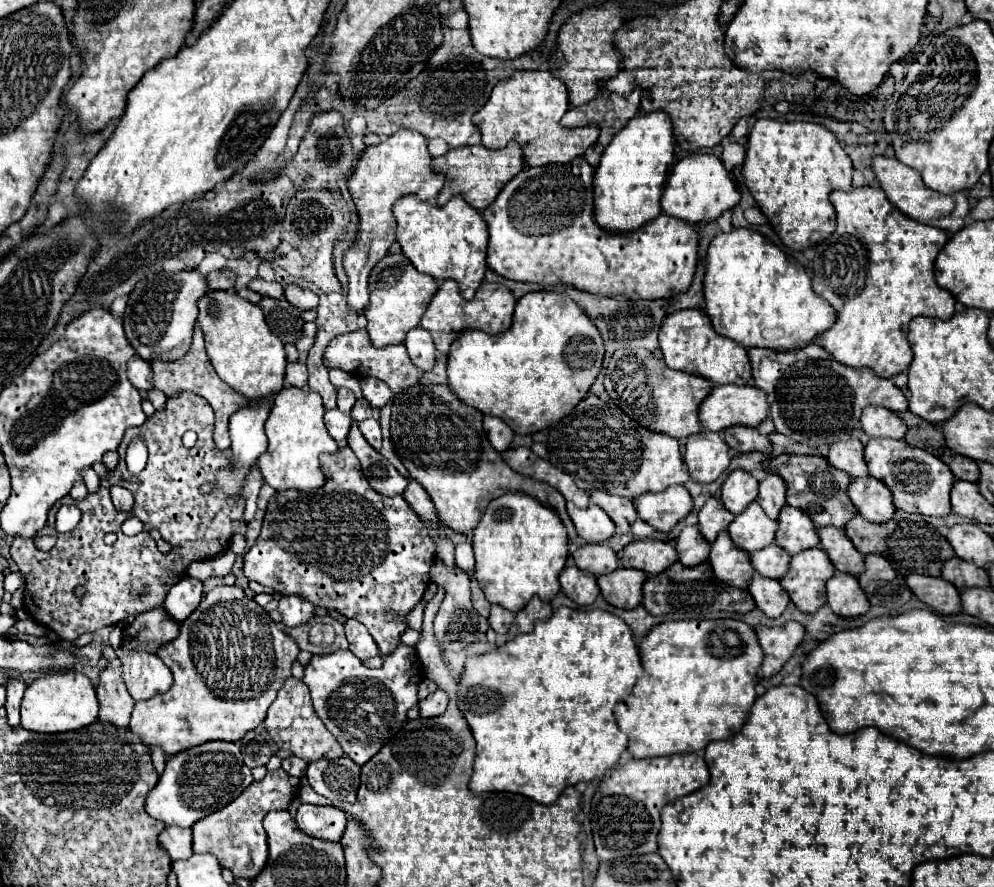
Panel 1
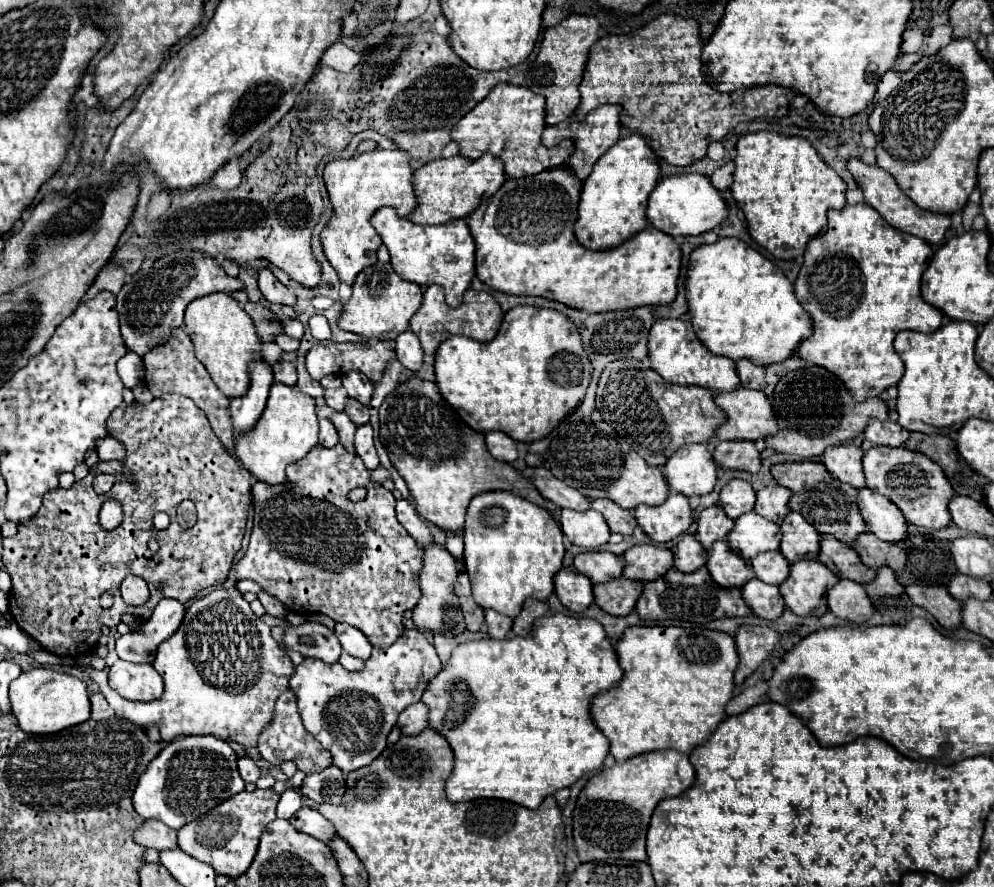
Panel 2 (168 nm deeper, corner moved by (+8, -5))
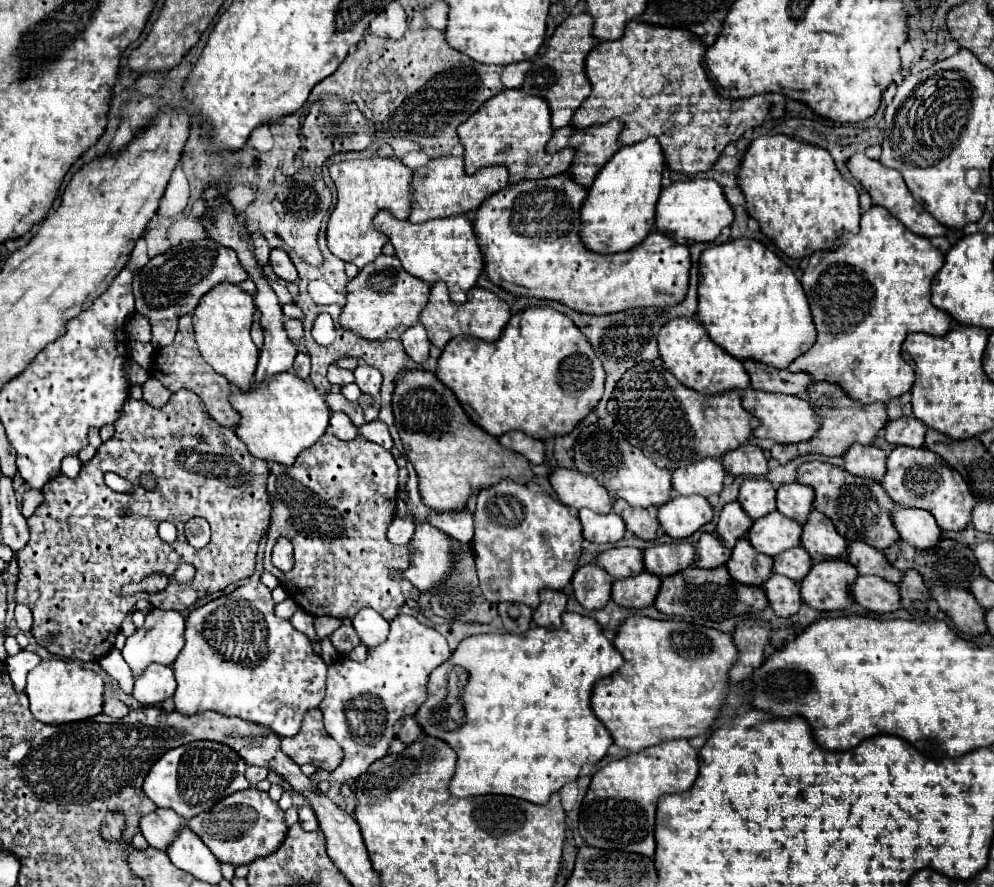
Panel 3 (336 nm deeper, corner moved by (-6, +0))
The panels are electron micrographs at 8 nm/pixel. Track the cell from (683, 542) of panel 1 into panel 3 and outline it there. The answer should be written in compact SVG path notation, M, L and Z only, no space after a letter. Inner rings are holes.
M702 533L700 541L696 545L696 557L694 565L702 569L714 569L718 565L724 565L730 559L730 551L716 539L712 533Z

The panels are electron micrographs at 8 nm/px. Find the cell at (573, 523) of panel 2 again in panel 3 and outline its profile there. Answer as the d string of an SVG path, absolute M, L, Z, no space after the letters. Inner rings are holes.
M590 509L580 511L580 523L584 529L584 539L592 543L616 543L624 537L624 521L616 513L594 513Z

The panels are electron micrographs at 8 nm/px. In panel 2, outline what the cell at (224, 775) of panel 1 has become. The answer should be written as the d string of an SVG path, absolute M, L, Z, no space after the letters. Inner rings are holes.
M180 736L148 764L148 770L144 770L136 784L132 804L144 820L156 818L180 830L242 790L244 780L236 768L236 754L226 740L216 736Z

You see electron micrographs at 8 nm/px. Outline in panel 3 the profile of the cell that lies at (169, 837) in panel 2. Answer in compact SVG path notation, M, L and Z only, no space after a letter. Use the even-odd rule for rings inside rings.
M156 809L140 821L140 831L146 837L148 845L160 851L166 851L184 827L186 821L170 809Z

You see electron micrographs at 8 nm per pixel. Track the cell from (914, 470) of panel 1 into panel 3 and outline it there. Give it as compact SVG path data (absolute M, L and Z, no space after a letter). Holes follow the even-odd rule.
M898 445L888 453L886 469L888 471L882 479L882 487L896 503L930 511L938 527L946 531L960 531L970 523L970 513L976 503L974 495L970 493L966 481L956 473L956 469L946 465L946 461L942 461L942 457L938 457L930 449Z

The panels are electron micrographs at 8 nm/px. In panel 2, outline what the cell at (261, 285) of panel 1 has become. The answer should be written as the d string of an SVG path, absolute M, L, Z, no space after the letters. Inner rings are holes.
M176 252L174 256L160 258L148 272L136 272L126 280L118 292L118 314L120 330L128 350L144 356L154 346L164 342L174 328L180 328L184 322L186 306L212 292L236 292L244 290L244 284L238 278L232 278L220 270L216 258L200 252Z

